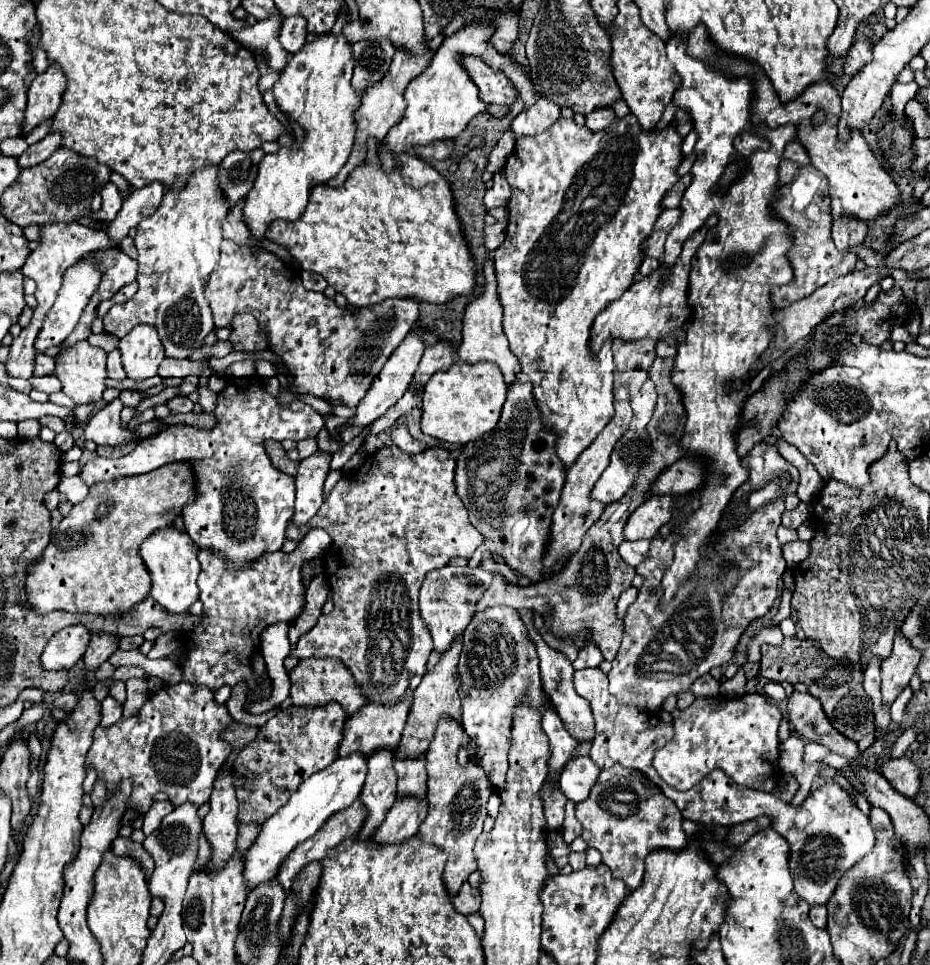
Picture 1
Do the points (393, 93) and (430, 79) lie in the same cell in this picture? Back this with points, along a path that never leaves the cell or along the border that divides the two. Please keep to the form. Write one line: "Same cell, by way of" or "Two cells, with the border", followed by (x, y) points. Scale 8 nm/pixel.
Two cells, with the border (381, 143), (387, 137), (387, 134), (401, 122), (406, 110), (405, 90), (419, 74), (422, 74), (427, 69), (432, 58), (431, 54)

